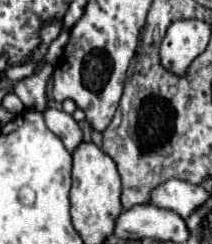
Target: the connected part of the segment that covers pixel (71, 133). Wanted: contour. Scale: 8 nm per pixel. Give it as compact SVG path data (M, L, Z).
M47 108L43 112L43 116L45 116L47 128L53 134L57 134L63 140L65 148L73 154L77 144L83 142L83 134L81 134L81 128L77 126L77 122L69 114L65 114L63 110L55 110L55 108Z

